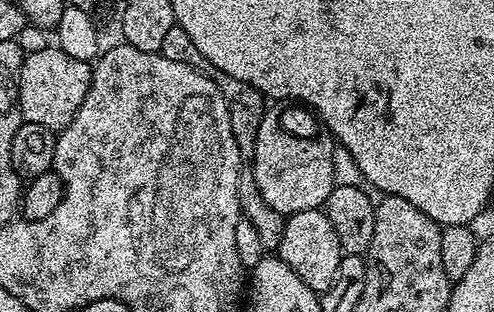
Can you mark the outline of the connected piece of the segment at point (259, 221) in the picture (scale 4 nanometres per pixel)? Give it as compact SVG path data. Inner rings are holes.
M175 24L166 33L160 54L167 56L167 60L175 60L179 64L187 64L191 68L195 68L203 76L210 78L219 88L219 92L227 104L227 112L231 116L231 132L235 136L235 144L239 144L241 161L245 163L242 165L240 174L237 175L237 195L242 215L247 220L251 220L251 225L259 235L265 251L276 252L283 240L286 215L275 212L275 208L271 208L271 204L267 204L267 200L263 200L263 196L259 196L253 168L252 165L249 165L253 161L253 149L255 140L259 136L259 124L267 109L265 95L260 94L251 84L247 84L243 80L235 80L235 76L227 76L227 72L219 72L219 68L215 68L215 64L211 64L211 60L207 60L207 56L203 56L203 52L199 52L199 48L195 48L191 36L187 36L187 32L183 32L183 28L179 25Z

